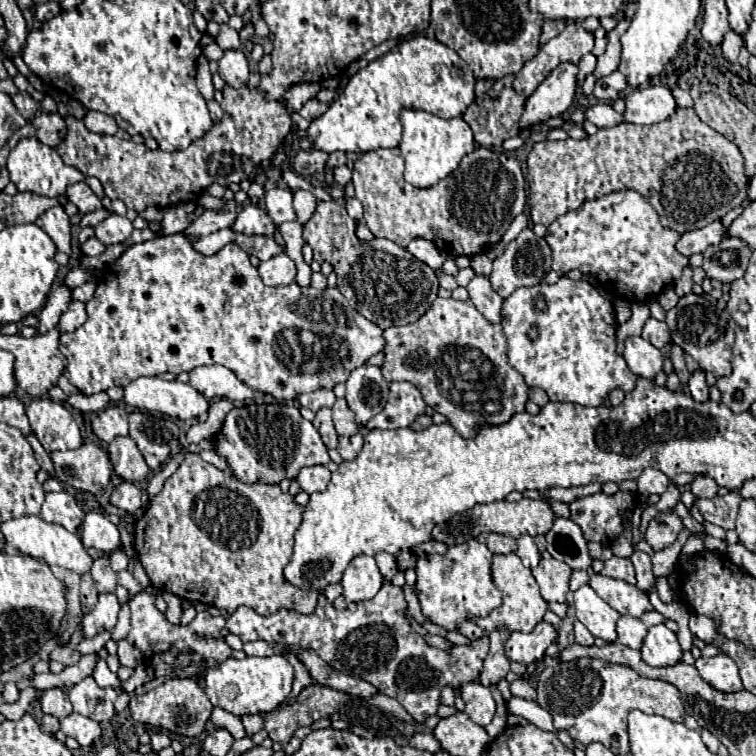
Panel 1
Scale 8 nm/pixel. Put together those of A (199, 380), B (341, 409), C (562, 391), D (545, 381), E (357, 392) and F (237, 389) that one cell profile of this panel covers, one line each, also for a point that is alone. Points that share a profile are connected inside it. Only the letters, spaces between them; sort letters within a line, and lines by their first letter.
A F
B
C D
E

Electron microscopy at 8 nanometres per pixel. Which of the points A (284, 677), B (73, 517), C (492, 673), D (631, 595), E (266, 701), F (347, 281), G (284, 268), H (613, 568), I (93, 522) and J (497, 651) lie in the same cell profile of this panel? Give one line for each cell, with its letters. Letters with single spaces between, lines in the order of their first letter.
A E
B
C J
D
F
G
H
I

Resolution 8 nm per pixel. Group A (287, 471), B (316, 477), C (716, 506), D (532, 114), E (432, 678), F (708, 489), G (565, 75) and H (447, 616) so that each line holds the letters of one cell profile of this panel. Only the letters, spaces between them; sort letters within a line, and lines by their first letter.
A
B
C
D G
E
F
H

